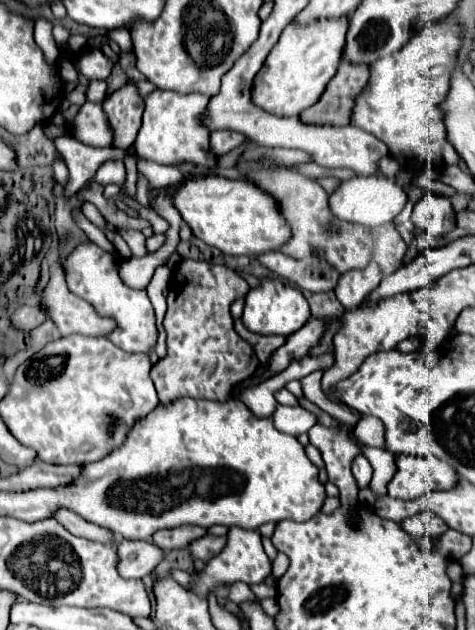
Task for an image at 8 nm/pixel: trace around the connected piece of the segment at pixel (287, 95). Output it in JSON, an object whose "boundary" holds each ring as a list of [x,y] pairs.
{"boundary":[[[345,17],[339,21],[315,21],[307,27],[287,25],[279,41],[267,55],[263,67],[255,75],[251,101],[267,113],[279,113],[279,117],[295,117],[303,109],[311,107],[323,93],[327,81],[335,75],[337,63],[341,59],[343,39],[347,33]]]}

